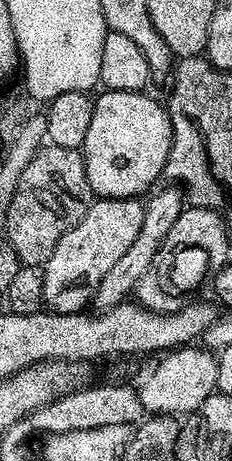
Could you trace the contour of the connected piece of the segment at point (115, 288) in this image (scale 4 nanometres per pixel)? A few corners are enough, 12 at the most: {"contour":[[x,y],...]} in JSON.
{"contour":[[176,187],[144,201],[135,242],[99,282],[92,307],[126,303],[183,211]]}

